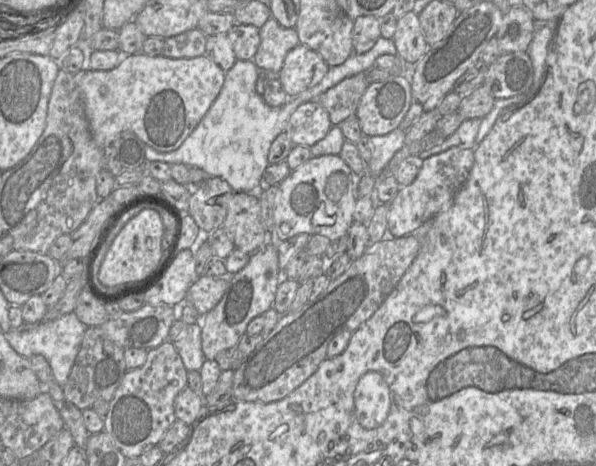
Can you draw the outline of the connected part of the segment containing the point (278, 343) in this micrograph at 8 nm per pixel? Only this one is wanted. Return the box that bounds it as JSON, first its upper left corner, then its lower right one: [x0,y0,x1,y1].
[233,234,421,403]

